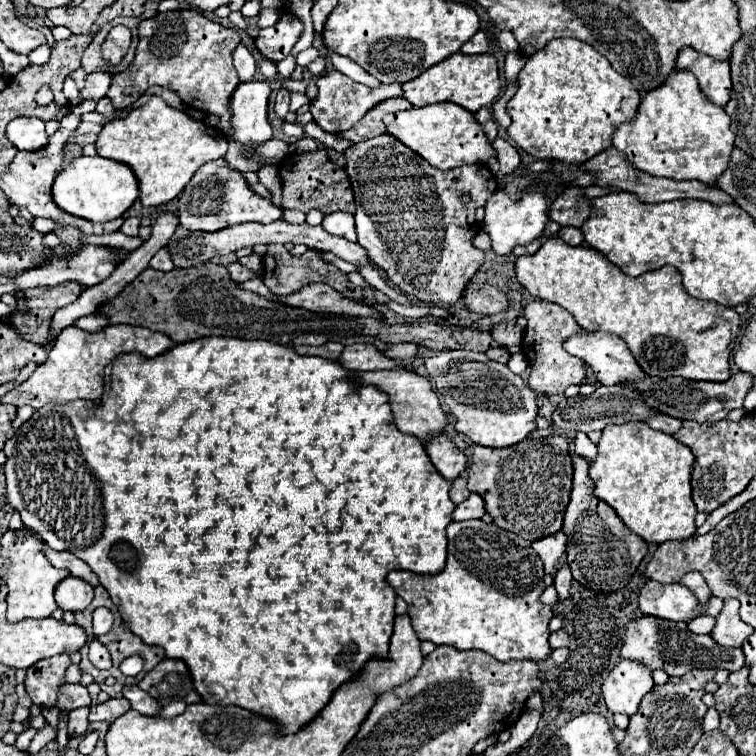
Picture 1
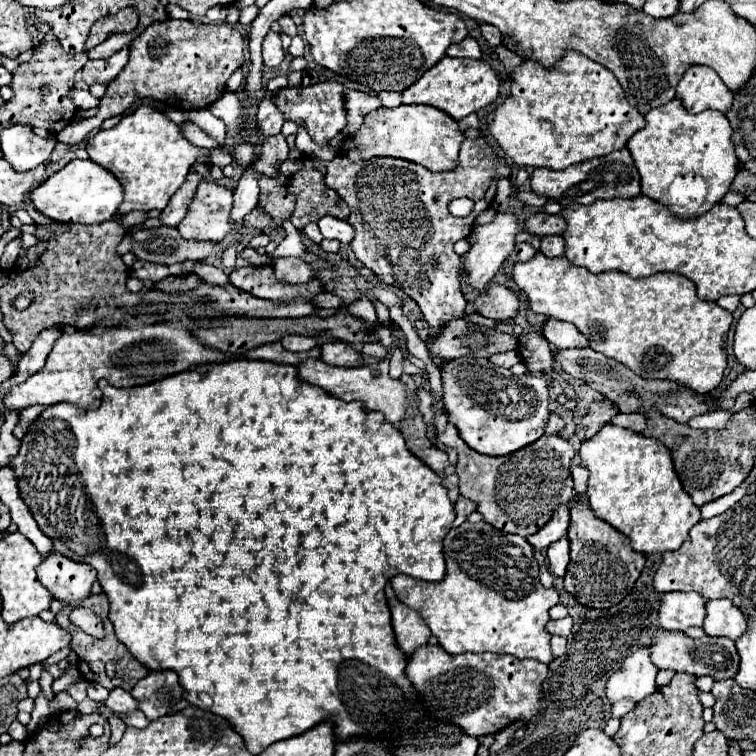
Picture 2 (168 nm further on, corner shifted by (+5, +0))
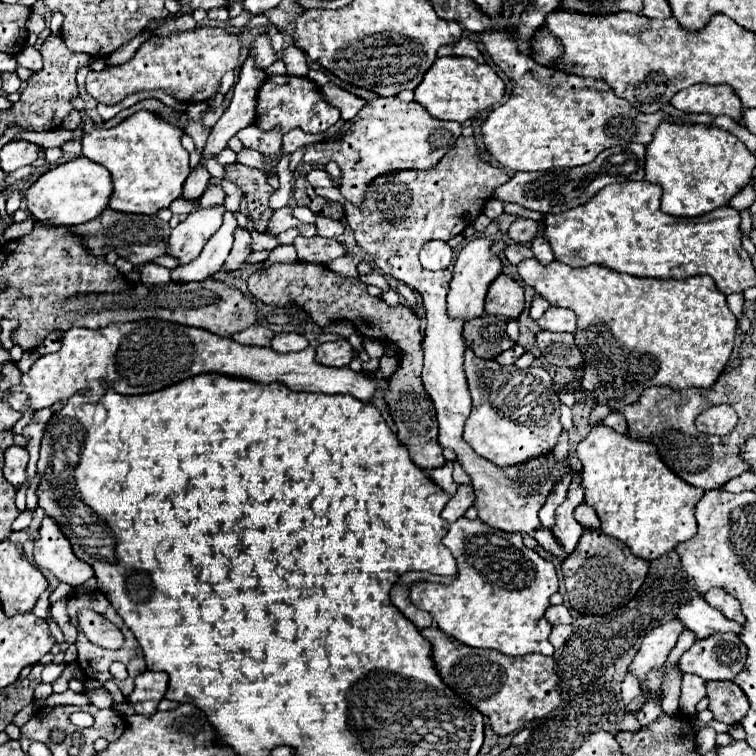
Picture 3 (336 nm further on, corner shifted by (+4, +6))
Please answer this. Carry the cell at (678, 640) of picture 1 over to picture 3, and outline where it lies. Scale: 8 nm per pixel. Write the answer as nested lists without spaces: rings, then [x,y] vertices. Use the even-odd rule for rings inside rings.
[[[717,634],[705,640],[697,640],[679,660],[681,672],[697,674],[703,680],[733,680],[747,660],[747,648],[735,634]]]

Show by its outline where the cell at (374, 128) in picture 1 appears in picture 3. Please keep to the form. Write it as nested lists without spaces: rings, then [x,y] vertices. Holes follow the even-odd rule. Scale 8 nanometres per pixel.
[[[331,82],[321,88],[321,96],[325,96],[325,100],[329,100],[329,104],[333,104],[341,112],[343,120],[351,120],[365,106],[365,102],[361,98],[357,98],[351,92],[341,90],[339,86],[335,86]]]

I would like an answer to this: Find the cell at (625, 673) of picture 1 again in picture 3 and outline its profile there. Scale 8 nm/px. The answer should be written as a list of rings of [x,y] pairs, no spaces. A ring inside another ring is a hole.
[[[671,620],[665,622],[657,628],[653,628],[645,638],[643,644],[633,660],[633,664],[629,666],[629,672],[635,674],[639,678],[639,682],[643,682],[643,678],[647,676],[647,672],[655,666],[661,666],[669,652],[675,648],[679,634],[685,630],[685,624],[681,624],[681,620]]]

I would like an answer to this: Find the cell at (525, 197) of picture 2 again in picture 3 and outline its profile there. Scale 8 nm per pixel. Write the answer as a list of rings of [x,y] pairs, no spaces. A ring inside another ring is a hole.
[[[491,198],[488,200],[483,208],[483,213],[491,219],[496,219],[503,213],[504,203],[500,200]]]

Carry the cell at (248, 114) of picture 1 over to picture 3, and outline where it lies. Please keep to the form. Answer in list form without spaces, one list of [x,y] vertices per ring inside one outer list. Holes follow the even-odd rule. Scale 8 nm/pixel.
[[[225,212],[223,216],[223,226],[213,234],[213,238],[205,244],[201,256],[197,256],[197,260],[179,266],[173,270],[173,282],[203,282],[207,278],[211,278],[215,272],[221,270],[225,258],[231,252],[231,244],[233,244],[233,232],[235,232],[237,220],[231,212]]]

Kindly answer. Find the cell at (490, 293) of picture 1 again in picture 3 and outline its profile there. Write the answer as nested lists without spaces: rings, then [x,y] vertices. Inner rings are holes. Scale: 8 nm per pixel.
[[[499,274],[489,286],[485,312],[499,314],[505,318],[517,318],[523,312],[523,306],[525,306],[523,288],[511,276]]]

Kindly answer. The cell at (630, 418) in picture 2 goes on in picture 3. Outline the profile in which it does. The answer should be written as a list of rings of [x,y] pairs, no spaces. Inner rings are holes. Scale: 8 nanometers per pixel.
[[[611,412],[607,418],[603,418],[603,422],[601,422],[603,426],[609,426],[609,428],[613,428],[615,432],[619,432],[619,434],[625,434],[627,432],[627,424],[625,424],[625,418],[623,418],[623,414],[619,414],[619,412]]]

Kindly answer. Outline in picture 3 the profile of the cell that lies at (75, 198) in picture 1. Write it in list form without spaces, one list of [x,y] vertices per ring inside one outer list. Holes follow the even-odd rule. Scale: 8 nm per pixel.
[[[75,158],[71,162],[59,164],[51,170],[47,170],[25,194],[27,208],[33,214],[33,218],[41,224],[61,224],[61,226],[77,226],[83,222],[93,220],[93,216],[99,216],[113,192],[111,174],[101,164],[95,164],[87,158]]]

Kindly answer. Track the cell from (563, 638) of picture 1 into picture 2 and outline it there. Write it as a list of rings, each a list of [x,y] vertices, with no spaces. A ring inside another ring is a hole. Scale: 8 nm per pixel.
[[[566,616],[562,620],[550,620],[548,626],[546,626],[546,630],[550,634],[558,634],[558,636],[564,636],[564,638],[570,634],[570,628],[572,628],[572,618],[570,616]]]

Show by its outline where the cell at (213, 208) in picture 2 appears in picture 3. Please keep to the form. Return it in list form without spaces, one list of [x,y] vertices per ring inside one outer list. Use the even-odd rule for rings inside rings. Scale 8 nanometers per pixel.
[[[197,206],[197,210],[191,212],[187,220],[183,220],[183,224],[171,230],[167,254],[177,258],[179,266],[195,260],[201,254],[207,240],[219,230],[223,222],[223,212],[225,212],[223,206],[215,208]]]

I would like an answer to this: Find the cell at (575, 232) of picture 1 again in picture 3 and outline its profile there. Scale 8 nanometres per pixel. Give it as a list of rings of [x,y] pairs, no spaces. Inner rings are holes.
[[[537,236],[533,242],[531,242],[531,252],[533,252],[533,256],[541,262],[541,264],[549,264],[549,262],[553,262],[553,252],[551,252],[551,248],[549,248],[549,242],[543,238],[543,236]]]

